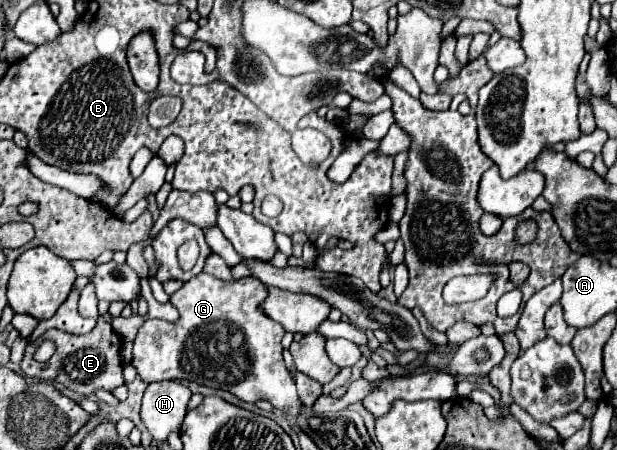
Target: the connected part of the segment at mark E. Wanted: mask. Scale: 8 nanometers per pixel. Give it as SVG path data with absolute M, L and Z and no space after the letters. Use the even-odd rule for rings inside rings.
M98 317L98 323L96 327L86 333L86 335L70 335L70 333L64 333L60 329L48 329L40 339L36 341L30 341L26 345L26 351L24 351L24 359L20 361L20 369L28 375L28 377L34 377L34 379L40 379L40 381L54 381L78 395L92 395L96 389L106 389L106 391L112 391L114 387L120 387L124 385L124 377L122 377L122 363L120 363L120 347L122 347L122 341L120 337L112 331L110 323L102 317ZM44 339L54 339L58 343L58 349L56 353L52 355L52 359L48 363L38 363L32 359L36 347L44 341Z

